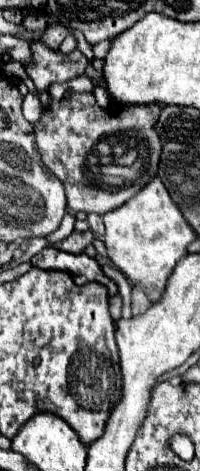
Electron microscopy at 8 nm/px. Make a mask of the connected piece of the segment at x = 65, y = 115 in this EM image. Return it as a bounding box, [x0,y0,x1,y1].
[33,92,163,214]

